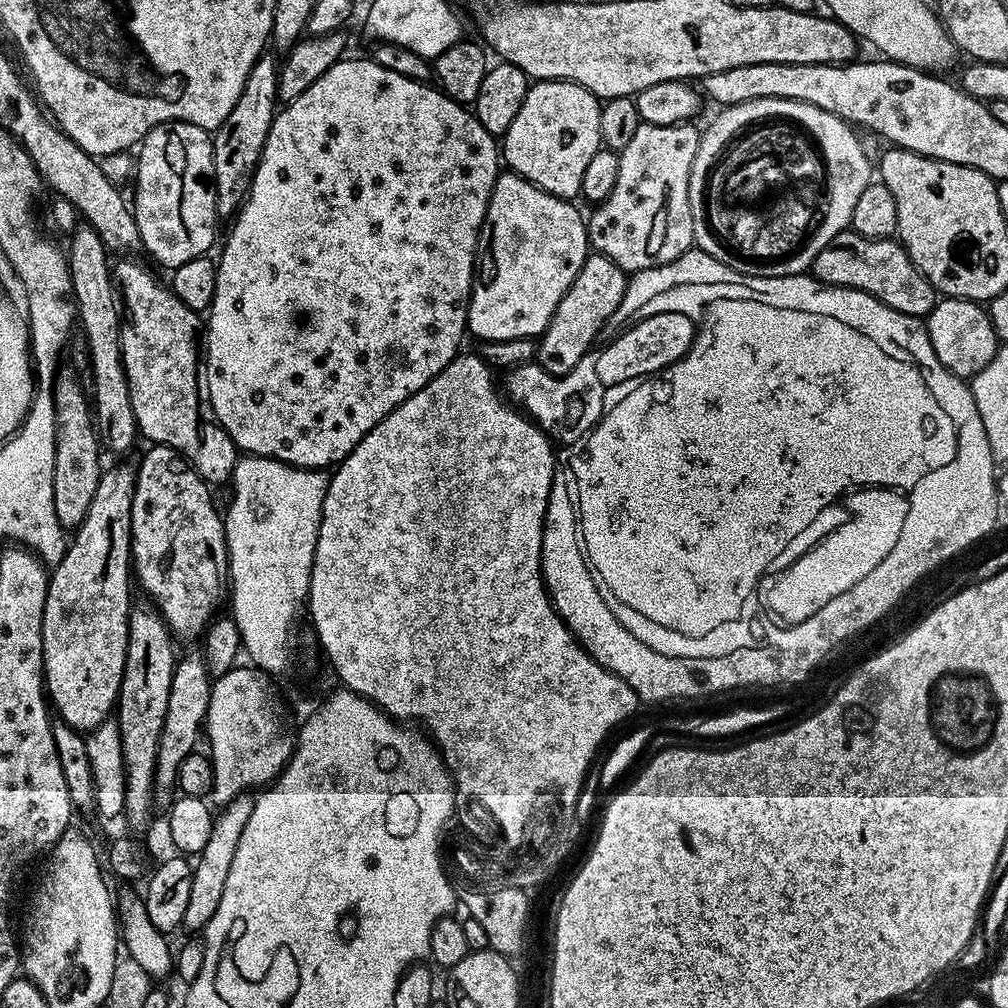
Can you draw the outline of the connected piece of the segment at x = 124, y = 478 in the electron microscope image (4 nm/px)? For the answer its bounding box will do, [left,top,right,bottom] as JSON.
[42,464,136,734]

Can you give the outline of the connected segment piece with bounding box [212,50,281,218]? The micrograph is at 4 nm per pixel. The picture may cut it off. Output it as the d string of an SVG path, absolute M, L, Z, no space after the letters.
M266 50L254 62L250 70L250 78L246 78L246 86L226 122L217 128L212 136L214 150L214 178L216 184L216 214L217 217L235 217L241 204L248 198L248 188L256 173L262 150L266 146L268 132L278 111L278 89L280 86L281 61L276 60L277 53Z

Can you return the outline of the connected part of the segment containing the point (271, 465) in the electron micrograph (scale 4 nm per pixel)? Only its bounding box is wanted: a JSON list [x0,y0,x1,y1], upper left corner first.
[223,454,329,648]

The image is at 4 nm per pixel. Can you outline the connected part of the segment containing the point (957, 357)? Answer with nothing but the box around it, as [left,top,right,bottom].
[926,296,1002,378]

